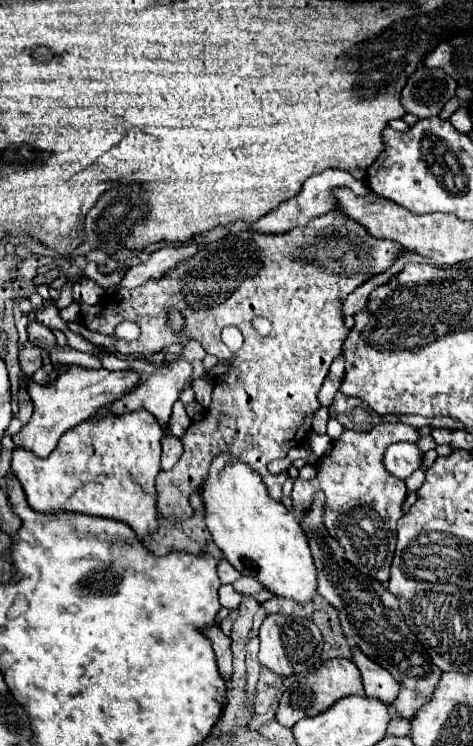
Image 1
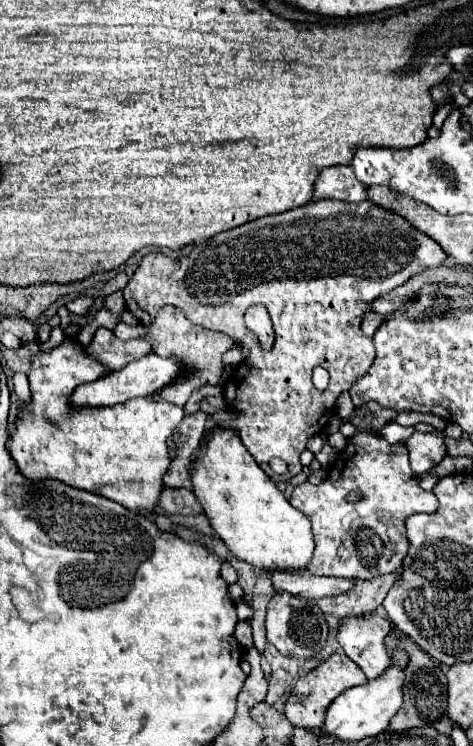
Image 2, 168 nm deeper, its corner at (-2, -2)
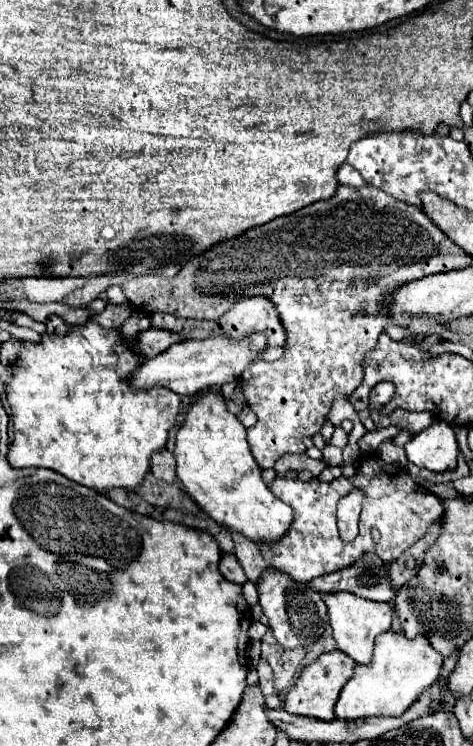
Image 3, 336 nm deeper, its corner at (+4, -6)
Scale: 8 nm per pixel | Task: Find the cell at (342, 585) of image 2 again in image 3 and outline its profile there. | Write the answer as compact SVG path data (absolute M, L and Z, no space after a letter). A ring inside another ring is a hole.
M366 555L352 567L316 577L308 585L322 595L332 591L348 591L372 601L392 601L396 595L396 591L388 587L386 565L376 555Z

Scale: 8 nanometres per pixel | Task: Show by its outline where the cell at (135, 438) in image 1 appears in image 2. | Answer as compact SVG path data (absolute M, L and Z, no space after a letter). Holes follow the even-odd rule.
M64 339L58 347L50 349L48 353L32 355L32 369L26 373L30 381L30 401L18 411L16 433L10 437L8 451L16 461L20 473L26 475L28 479L34 479L34 481L58 479L78 489L94 491L102 497L114 499L116 503L128 509L138 511L140 507L146 507L150 511L156 507L156 501L164 487L162 475L170 467L166 441L172 435L174 427L182 421L184 409L164 399L150 399L150 397L138 397L122 405L110 405L110 407L72 409L70 395L78 385L92 383L112 373L106 365L86 355L84 347L74 347L74 345L80 345L80 343L74 339Z

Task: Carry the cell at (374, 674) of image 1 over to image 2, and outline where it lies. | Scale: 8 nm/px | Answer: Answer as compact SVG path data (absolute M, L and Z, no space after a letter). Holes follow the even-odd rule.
M380 611L348 615L340 619L338 643L344 653L366 673L366 677L376 679L390 663L390 655L384 645L384 637L390 629L390 619Z

